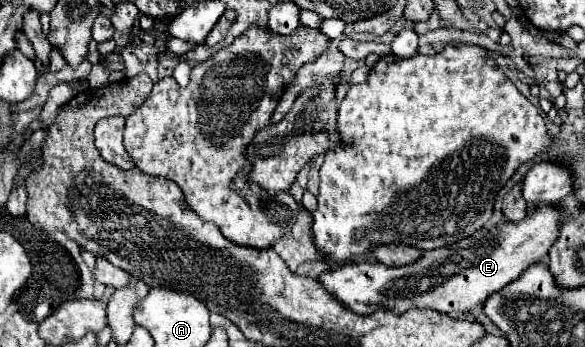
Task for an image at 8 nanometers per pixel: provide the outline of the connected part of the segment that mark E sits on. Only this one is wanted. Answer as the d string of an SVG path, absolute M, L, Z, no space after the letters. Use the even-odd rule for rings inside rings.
M536 206L524 222L502 220L496 226L484 226L470 238L454 246L424 252L410 266L384 266L380 262L344 264L324 272L318 280L348 310L370 314L374 310L392 310L402 314L410 308L430 308L438 312L468 312L480 306L490 294L516 280L526 266L540 262L560 234L560 210L554 206Z

